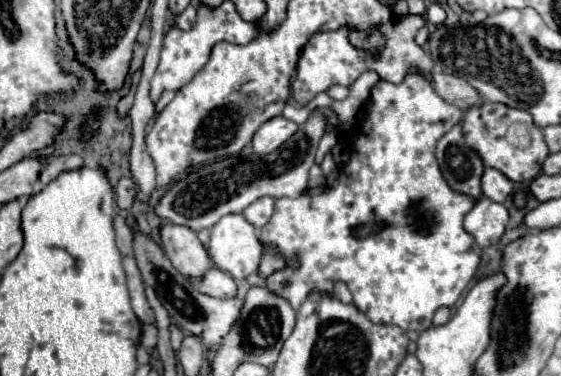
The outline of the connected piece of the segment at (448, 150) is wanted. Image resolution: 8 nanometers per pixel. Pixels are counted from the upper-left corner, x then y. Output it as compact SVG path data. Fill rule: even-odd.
M456 123L446 135L440 137L436 145L436 159L440 163L440 171L448 185L472 197L480 197L480 177L484 173L484 163L480 155L466 145L462 123Z

